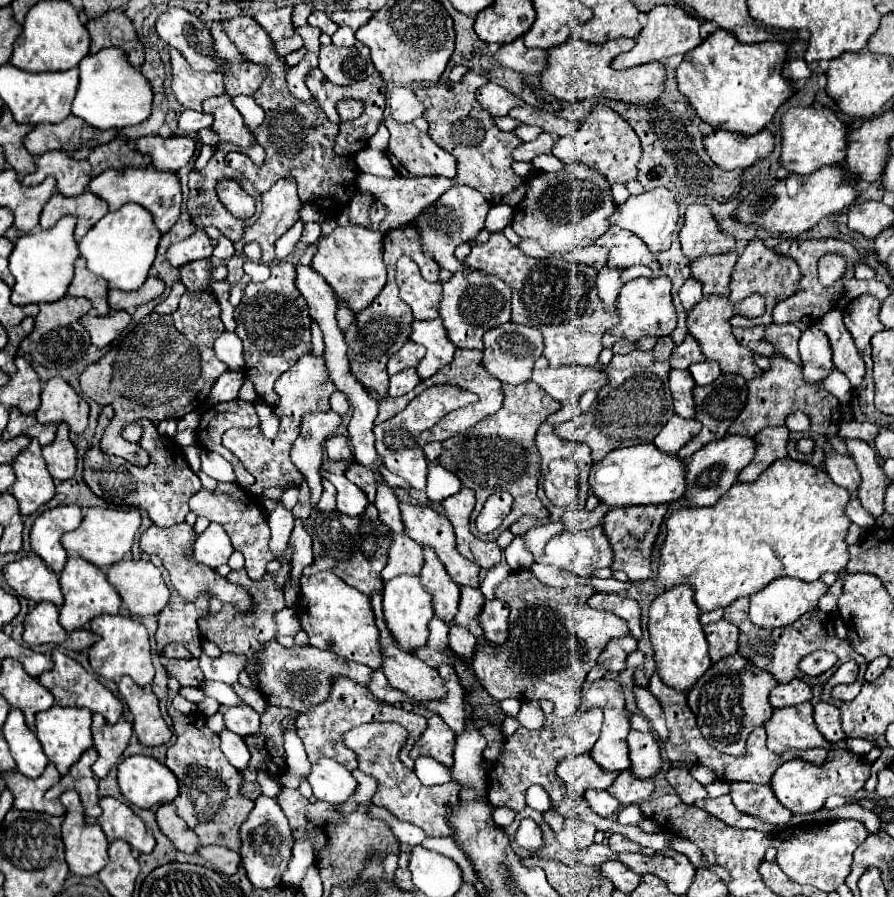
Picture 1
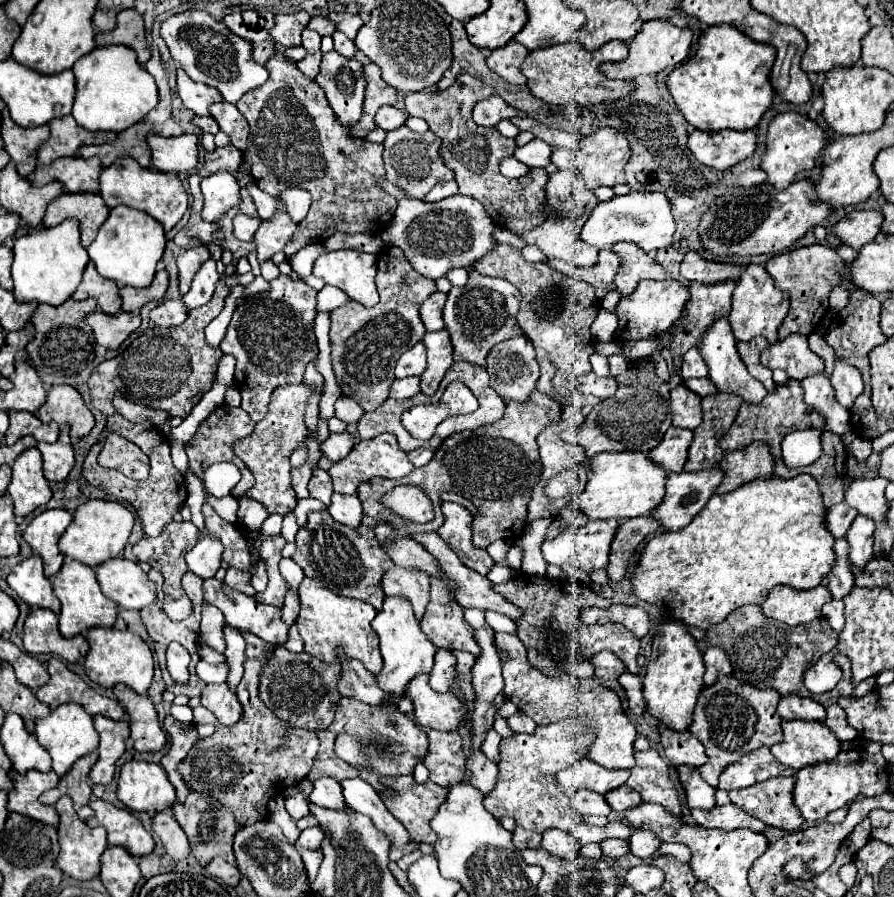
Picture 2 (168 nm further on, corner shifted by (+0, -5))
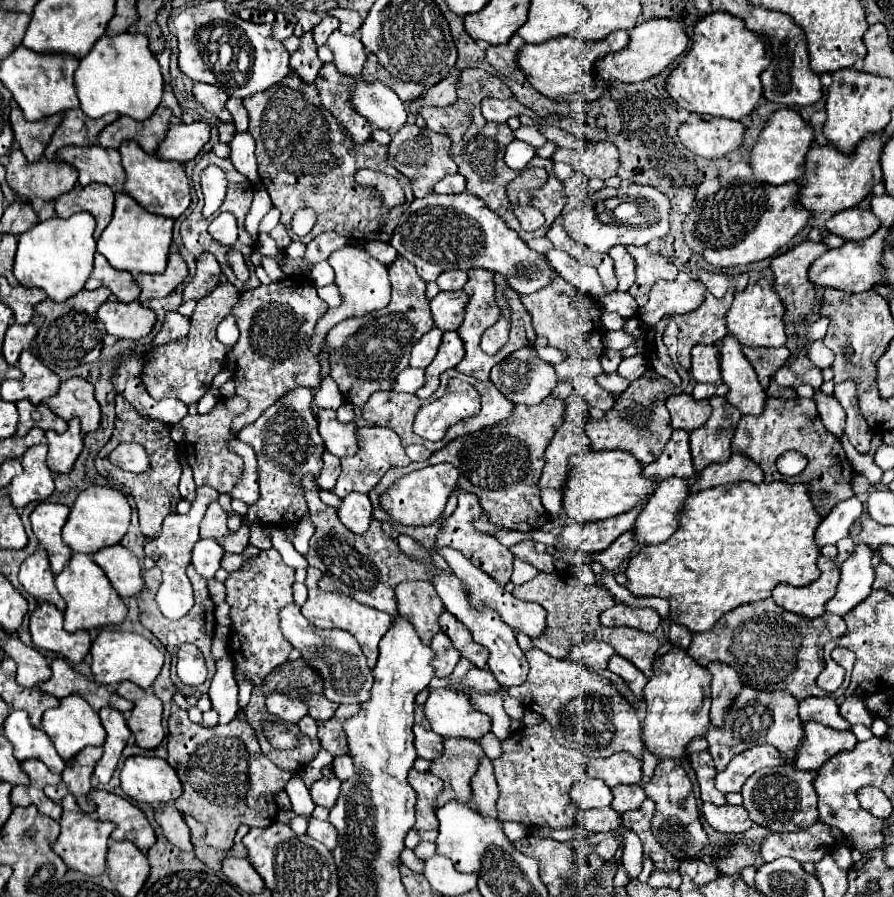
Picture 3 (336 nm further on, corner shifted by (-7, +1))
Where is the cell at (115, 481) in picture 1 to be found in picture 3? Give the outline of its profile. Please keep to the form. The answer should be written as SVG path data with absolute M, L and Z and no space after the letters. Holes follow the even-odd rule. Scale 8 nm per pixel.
M120 394L116 396L116 428L114 434L110 438L110 442L98 452L98 458L94 460L94 466L98 470L98 474L102 474L104 478L110 478L114 482L114 488L124 488L130 496L134 496L136 508L138 508L138 518L140 518L140 530L146 538L158 538L160 528L162 528L162 520L176 512L176 504L182 500L180 492L178 492L178 480L182 474L182 466L178 462L178 450L174 440L170 440L170 428L162 422L156 420L146 420L142 418ZM124 440L132 440L138 442L142 446L148 448L148 458L150 458L150 470L148 474L138 474L132 476L128 472L122 472L120 468L116 468L114 464L110 464L106 460L108 452L112 452L120 442Z

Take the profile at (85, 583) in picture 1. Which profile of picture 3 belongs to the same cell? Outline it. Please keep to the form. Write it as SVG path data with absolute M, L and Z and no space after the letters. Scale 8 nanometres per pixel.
M74 554L70 558L70 562L64 566L64 570L56 576L56 588L66 602L66 612L64 612L64 630L66 632L116 626L126 618L128 608L126 608L124 600L116 594L116 590L108 582L106 574L102 572L102 568L88 554Z

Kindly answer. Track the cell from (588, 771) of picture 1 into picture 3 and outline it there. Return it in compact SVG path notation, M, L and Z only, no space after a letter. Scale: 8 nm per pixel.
M618 752L610 758L588 760L586 774L604 780L610 788L618 784L638 784L642 780L642 762L626 752Z

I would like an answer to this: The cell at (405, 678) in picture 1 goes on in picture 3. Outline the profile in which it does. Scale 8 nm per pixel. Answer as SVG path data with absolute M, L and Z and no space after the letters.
M436 688L430 690L430 696L424 704L424 714L432 730L444 738L470 738L478 740L490 732L490 718L484 712L478 712L466 694L456 694L454 690Z

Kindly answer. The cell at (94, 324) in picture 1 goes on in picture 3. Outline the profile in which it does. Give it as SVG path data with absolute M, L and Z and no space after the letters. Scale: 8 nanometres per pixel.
M108 300L98 308L98 318L104 322L108 334L128 340L140 340L156 322L156 314L150 308L144 308L138 300L130 304Z

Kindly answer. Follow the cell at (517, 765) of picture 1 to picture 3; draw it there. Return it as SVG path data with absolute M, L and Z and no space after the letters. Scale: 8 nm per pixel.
M550 724L522 726L502 742L502 756L494 760L494 774L500 788L496 804L502 822L520 822L524 826L550 826L554 830L580 822L583 812L570 799L570 786L584 772L588 758L574 748L556 742Z

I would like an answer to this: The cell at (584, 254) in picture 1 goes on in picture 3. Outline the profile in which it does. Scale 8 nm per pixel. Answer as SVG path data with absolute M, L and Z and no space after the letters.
M614 246L608 252L614 260L614 268L616 268L616 278L618 278L618 292L622 292L620 288L630 288L634 284L634 258L626 252L624 246Z

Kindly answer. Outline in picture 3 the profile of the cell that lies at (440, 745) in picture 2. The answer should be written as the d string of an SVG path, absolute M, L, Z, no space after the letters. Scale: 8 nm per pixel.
M446 738L444 752L440 758L432 760L430 772L444 780L444 790L436 800L436 808L450 800L470 802L470 778L478 770L478 760L484 756L482 746L476 740L466 738Z

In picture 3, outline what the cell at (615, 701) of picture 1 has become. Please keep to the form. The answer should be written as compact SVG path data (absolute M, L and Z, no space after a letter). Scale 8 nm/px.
M536 648L526 650L526 660L530 664L526 682L508 688L508 694L518 698L530 710L542 714L552 724L560 744L578 748L590 758L608 758L616 752L628 752L642 760L644 742L642 726L638 732L636 710L618 694L608 678L572 660L556 660Z

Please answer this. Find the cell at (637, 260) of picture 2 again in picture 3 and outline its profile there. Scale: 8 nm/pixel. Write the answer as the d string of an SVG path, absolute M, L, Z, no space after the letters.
M628 246L630 256L636 260L636 282L628 294L642 308L648 300L648 292L656 280L674 280L678 268L664 256L652 254L646 246Z

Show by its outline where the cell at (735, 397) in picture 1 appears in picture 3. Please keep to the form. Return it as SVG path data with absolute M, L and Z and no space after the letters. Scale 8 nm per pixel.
M722 396L710 398L712 416L702 428L690 432L690 450L696 474L714 462L726 462L730 458L730 440L740 420L740 410L730 406Z

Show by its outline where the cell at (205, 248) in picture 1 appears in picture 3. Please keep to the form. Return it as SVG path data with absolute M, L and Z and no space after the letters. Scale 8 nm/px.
M202 252L196 258L196 274L184 288L184 300L200 300L208 296L216 288L218 276L220 276L218 260L212 254Z

